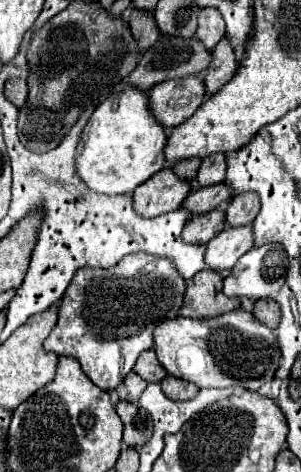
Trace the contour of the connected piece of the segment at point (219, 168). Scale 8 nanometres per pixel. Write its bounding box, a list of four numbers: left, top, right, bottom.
[197,154,227,188]

